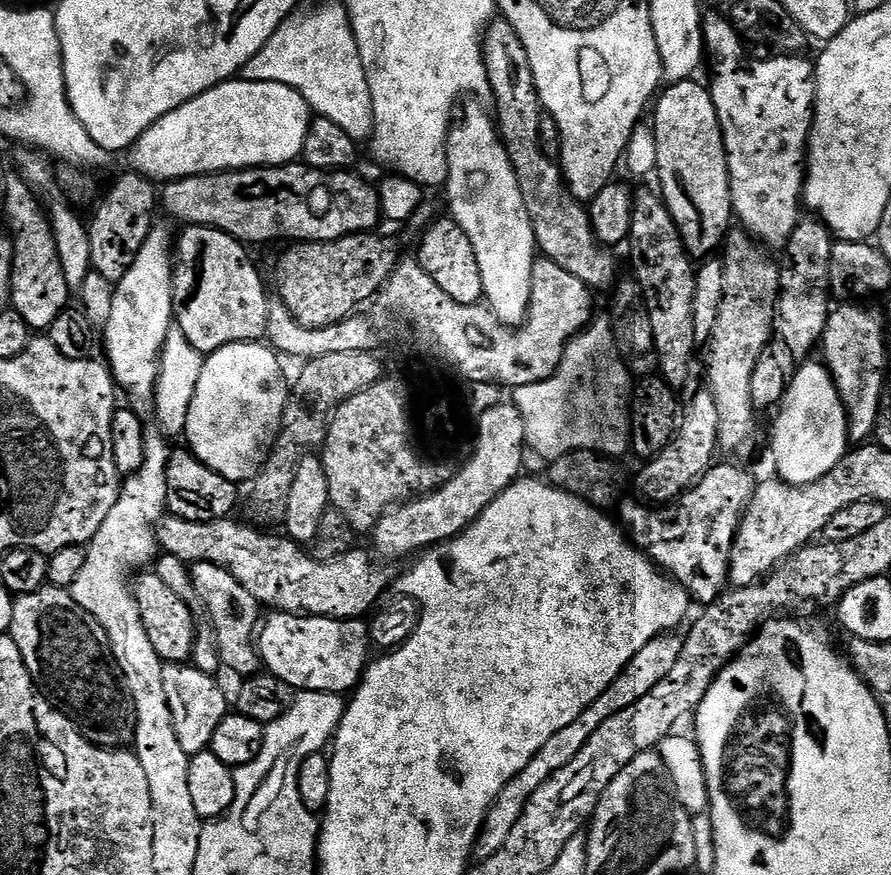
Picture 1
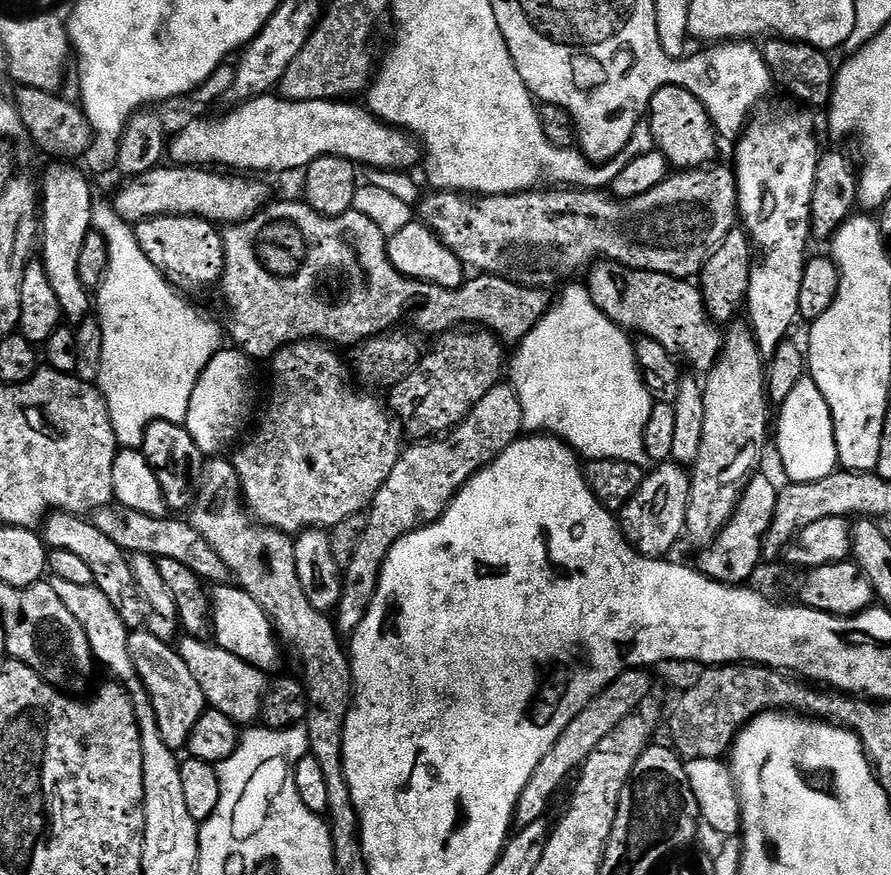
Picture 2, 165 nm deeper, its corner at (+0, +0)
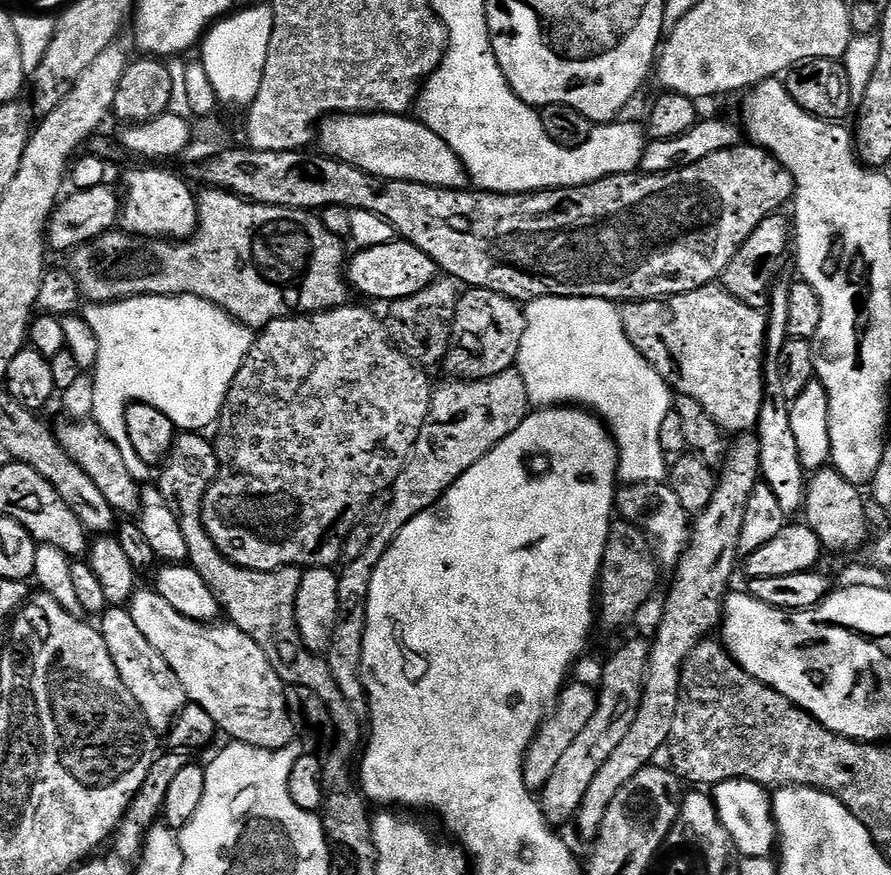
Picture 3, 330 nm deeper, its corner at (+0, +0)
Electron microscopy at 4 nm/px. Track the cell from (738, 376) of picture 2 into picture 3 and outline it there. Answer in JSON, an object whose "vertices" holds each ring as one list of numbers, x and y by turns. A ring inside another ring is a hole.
{"vertices":[[740,434,731,441,730,447,726,452,726,459,718,472,714,496,706,506,695,517,692,524,692,539,688,545,687,552,680,557,676,563,672,580,672,589,668,592,668,601,664,604,664,617,660,620,660,625,656,628,656,637,651,637,648,649,648,673,644,683,644,693,642,694,642,706,638,706,638,716,630,725,630,730,626,733,626,738,622,738,614,749,614,754,598,770,598,775,594,777,594,782,590,782,590,787,586,790,586,798,582,798,582,806,578,810,574,821,574,828,580,831,580,836,587,842,595,841,596,835,602,830,602,822,606,818,606,810,610,810,610,802,614,802,618,790,638,774,638,770,649,767,653,763,652,755,656,751,663,749,670,738,670,726,674,726,674,718,678,710,680,701,680,679,682,670,688,655,700,645,701,640,709,635,712,627,719,625,724,611,724,598,730,591,728,583,732,580,736,568,738,572,738,557,740,556,740,539,742,538,742,522,746,522,746,506,750,502,752,493,756,491,756,485,761,483,760,475,760,444,756,441,755,435]]}

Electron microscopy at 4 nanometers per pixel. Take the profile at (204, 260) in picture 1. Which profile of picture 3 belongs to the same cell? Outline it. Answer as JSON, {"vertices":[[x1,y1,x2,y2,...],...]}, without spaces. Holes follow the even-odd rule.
{"vertices":[[132,168,124,176,119,227,132,236,149,236,155,240,190,239,198,226,197,193,180,176,164,168]]}

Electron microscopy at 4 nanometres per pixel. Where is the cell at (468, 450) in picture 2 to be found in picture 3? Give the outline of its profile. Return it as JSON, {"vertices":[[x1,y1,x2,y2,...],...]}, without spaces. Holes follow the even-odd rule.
{"vertices":[[509,370,485,380,452,378,447,382,449,384,441,388,439,385,433,391,432,405,418,434,418,442,406,466,391,486,388,509,382,513,380,527,376,529,374,538,370,538,370,546,366,546,358,558,347,561,338,572,338,622,334,626,334,642,330,642,326,659,330,674,334,674,334,682,338,682,338,690,342,690,342,698,357,714,368,711,368,693,362,679,362,669,372,571,387,548,392,547,393,540,401,530,415,516,435,506,446,490,450,490,450,486,454,486,454,482,458,482,458,478,462,478,462,474,474,466,474,462,490,454,498,442,514,434,530,411,526,382,522,382,519,371]]}

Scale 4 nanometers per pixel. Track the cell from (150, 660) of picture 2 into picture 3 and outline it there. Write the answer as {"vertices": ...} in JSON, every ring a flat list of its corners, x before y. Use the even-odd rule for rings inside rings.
{"vertices":[[109,607,99,617,98,627,106,642,106,650,110,650,110,658,114,658,114,666,118,666,118,674,122,682,126,682,126,690,134,694,134,702,142,710,146,722,157,734,167,734,176,720,176,715,189,703,186,690,182,690,182,682,178,682,178,674,166,666,166,658,146,642,146,634,138,630,131,611,127,607]]}

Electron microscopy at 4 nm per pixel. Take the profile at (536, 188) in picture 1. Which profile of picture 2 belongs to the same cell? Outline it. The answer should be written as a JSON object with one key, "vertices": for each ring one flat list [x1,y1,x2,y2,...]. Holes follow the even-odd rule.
{"vertices":[[601,260,587,269,586,287,594,306,629,334,639,334,664,346,673,356,700,374,715,366,724,346,721,329,713,324,699,287,688,280,676,280,657,272,636,272,613,260]]}

